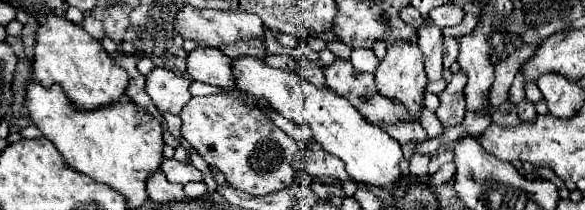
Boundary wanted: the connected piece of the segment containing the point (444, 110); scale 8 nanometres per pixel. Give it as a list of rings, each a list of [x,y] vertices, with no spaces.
[[[458,71],[448,83],[448,87],[438,95],[440,107],[436,109],[436,117],[444,129],[460,125],[464,119],[464,109],[466,109],[464,83],[466,83],[466,77],[462,75],[462,71]]]

